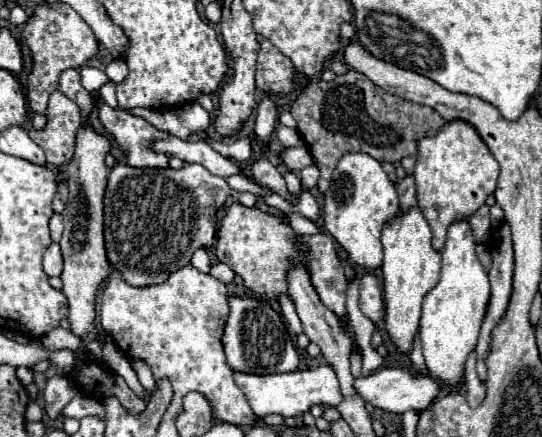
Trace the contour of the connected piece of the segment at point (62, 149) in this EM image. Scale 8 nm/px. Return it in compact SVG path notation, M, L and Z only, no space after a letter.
M55 91L49 97L45 117L47 125L41 131L31 127L27 133L45 151L47 163L63 165L73 157L77 131L87 125L87 121L83 119L81 109L61 91Z

